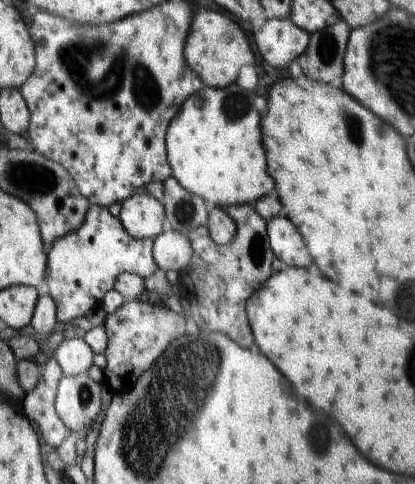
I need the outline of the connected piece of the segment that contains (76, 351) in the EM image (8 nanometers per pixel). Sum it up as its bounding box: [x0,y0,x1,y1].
[53,338,93,377]

